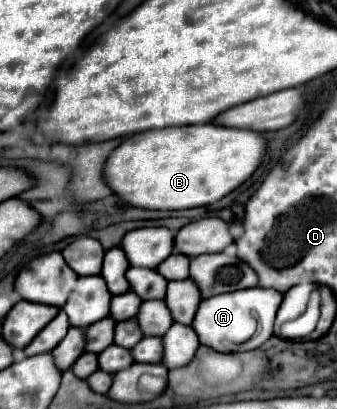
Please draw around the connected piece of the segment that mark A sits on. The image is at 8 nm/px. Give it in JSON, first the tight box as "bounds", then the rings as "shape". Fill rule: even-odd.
{"bounds":[194,287,282,353],"shape":[[[250,287],[242,291],[232,291],[226,295],[214,295],[210,299],[204,299],[200,303],[198,315],[194,317],[194,331],[198,331],[200,343],[206,347],[212,347],[220,353],[234,353],[234,351],[250,351],[258,349],[262,343],[266,343],[274,335],[274,317],[282,303],[282,293],[276,289],[264,289],[264,287]],[[254,319],[254,333],[250,339],[246,339],[246,323]]]}

